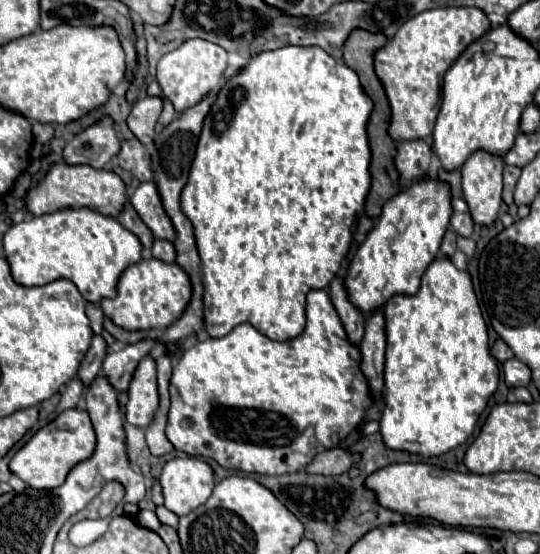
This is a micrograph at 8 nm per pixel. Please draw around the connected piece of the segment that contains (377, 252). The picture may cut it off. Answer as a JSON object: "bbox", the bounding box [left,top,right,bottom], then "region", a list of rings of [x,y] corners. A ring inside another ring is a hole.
{"bbox":[344,180,450,316],"region":[[[424,180],[392,196],[348,266],[344,278],[348,300],[366,316],[380,310],[396,294],[414,296],[422,274],[440,250],[450,214],[450,188],[440,180]]]}

